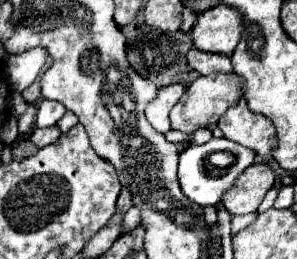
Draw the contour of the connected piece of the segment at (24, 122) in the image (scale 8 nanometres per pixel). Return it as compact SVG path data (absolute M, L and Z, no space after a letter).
M29 104L27 112L23 116L19 116L19 134L31 132L31 128L35 124L35 116L37 116L37 108L33 104Z

